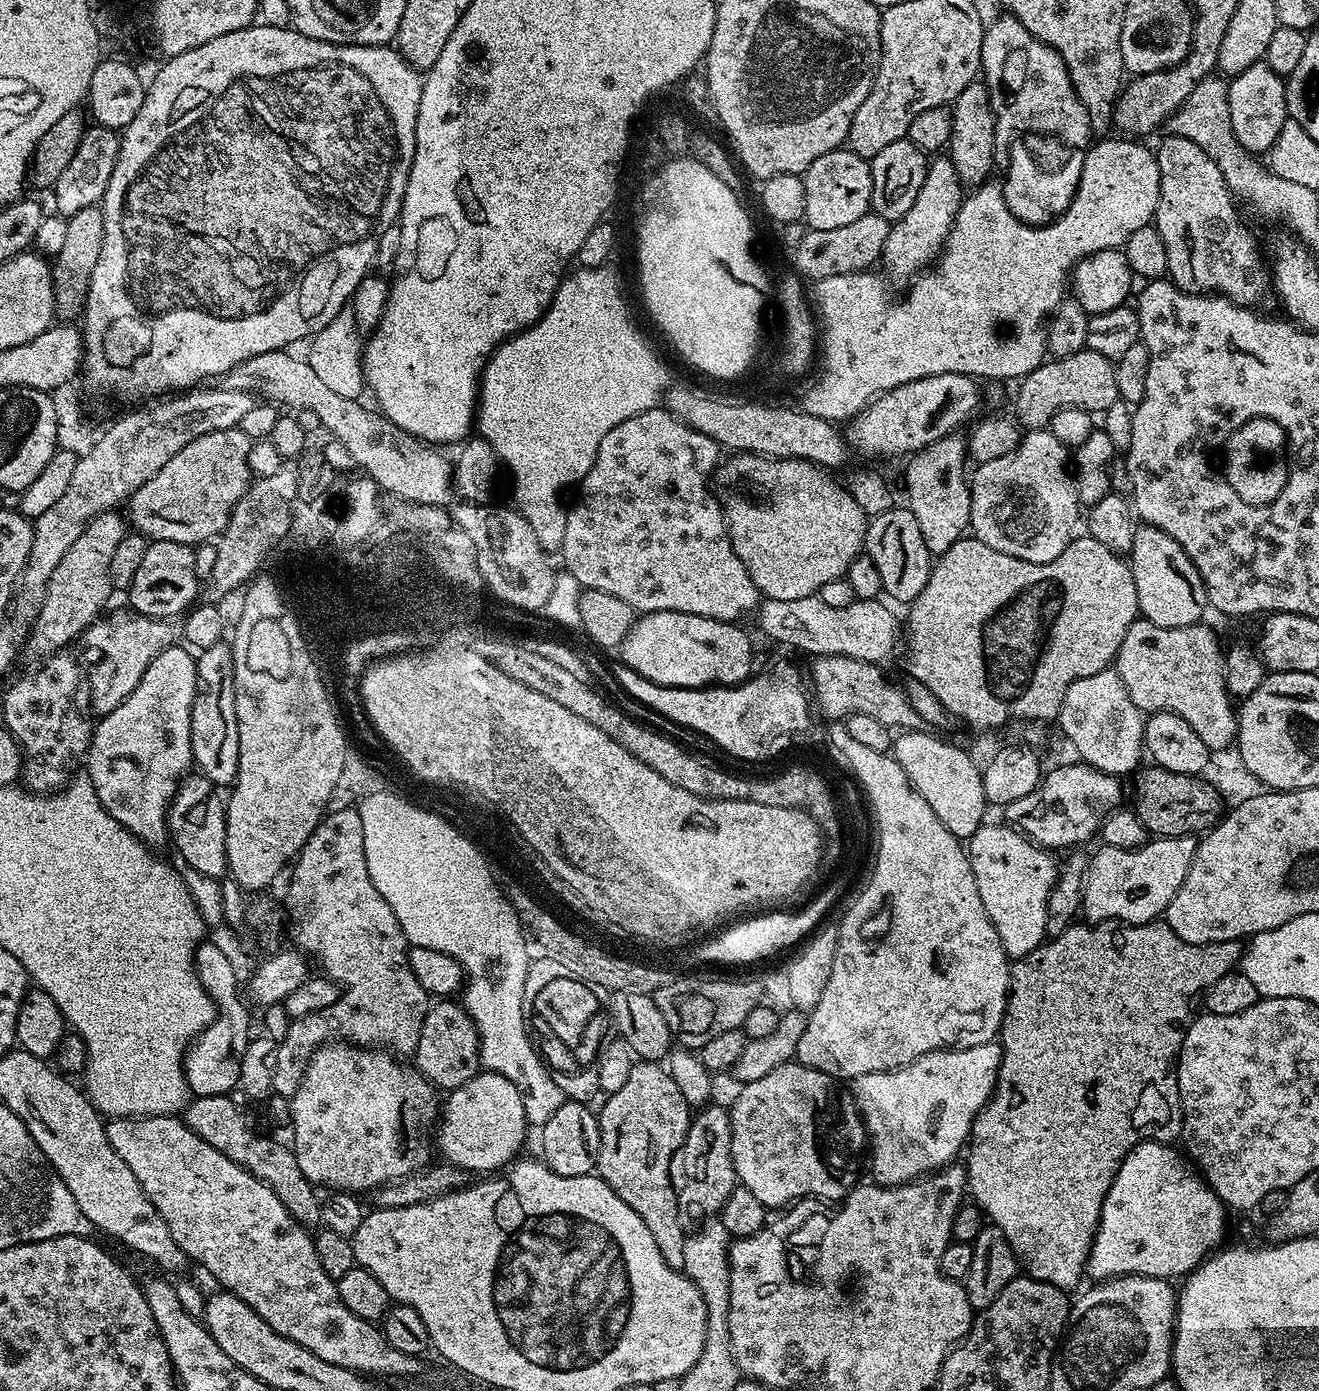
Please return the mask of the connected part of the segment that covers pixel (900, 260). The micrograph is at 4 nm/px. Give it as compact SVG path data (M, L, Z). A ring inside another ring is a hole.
M947 154L933 155L928 162L926 182L922 182L922 190L918 190L914 206L910 206L904 217L892 224L890 234L886 238L882 264L888 267L889 277L892 275L896 280L911 281L939 257L944 251L944 244L948 240L965 195L966 186L961 183L958 170L954 170L951 158Z

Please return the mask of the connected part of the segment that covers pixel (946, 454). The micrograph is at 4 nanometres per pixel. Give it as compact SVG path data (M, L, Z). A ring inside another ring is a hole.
M959 435L944 436L938 442L926 446L922 450L911 453L907 457L908 469L904 472L904 484L908 487L906 507L918 518L918 527L922 529L922 538L926 538L926 546L932 551L933 557L941 556L954 546L954 542L965 539L972 519L970 506L972 505L972 490L969 473L964 473L966 463L966 444Z

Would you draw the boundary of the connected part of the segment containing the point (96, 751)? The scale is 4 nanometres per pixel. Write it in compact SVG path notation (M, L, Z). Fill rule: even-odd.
M180 644L164 648L154 662L150 662L138 686L130 691L129 696L95 721L88 743L86 779L94 786L98 802L102 802L110 818L122 822L130 834L149 846L157 846L169 839L168 808L176 797L180 781L189 775L194 764L190 750L190 710L195 693L196 656Z

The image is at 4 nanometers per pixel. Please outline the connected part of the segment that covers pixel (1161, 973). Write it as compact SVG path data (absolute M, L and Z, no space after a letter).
M1119 922L1073 923L1062 934L1045 939L1030 954L1019 957L1011 965L1008 986L1008 1005L1004 1011L1004 1023L998 1033L998 1043L1002 1049L1000 1069L996 1075L996 1089L988 1103L974 1118L970 1143L966 1148L966 1192L977 1208L996 1227L1006 1234L1006 1242L1011 1246L1019 1267L1029 1280L1050 1282L1065 1290L1085 1279L1088 1255L1092 1240L1096 1237L1096 1224L1102 1214L1102 1202L1114 1182L1116 1172L1122 1166L1126 1154L1132 1148L1153 1140L1159 1144L1171 1145L1181 1139L1184 1131L1184 1112L1180 1108L1180 1091L1176 1081L1176 1062L1180 1047L1190 1030L1192 1021L1198 1015L1202 997L1222 974L1233 971L1239 965L1242 944L1239 940L1214 942L1213 944L1191 944L1182 942L1167 922L1150 924L1121 924Z

